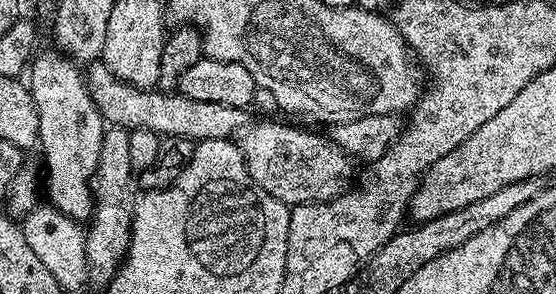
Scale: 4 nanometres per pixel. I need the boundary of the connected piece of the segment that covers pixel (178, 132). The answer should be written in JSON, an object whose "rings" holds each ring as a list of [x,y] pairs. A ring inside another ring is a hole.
{"rings":[[[101,60],[89,63],[85,75],[86,86],[103,119],[111,126],[122,126],[128,131],[148,128],[148,132],[156,132],[162,138],[188,138],[197,144],[204,140],[233,139],[241,135],[252,122],[251,111],[240,106],[188,100],[177,92],[163,92],[157,88],[136,88],[120,80]]]}

